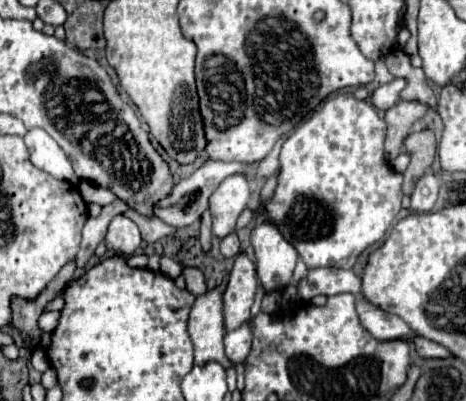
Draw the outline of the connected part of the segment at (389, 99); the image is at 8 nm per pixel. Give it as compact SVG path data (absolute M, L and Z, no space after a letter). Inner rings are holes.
M395 78L393 82L375 88L373 94L371 94L371 102L373 102L379 110L389 110L391 106L395 106L395 104L399 102L399 94L401 94L401 90L405 88L405 84L407 84L407 82L405 82L403 78Z

